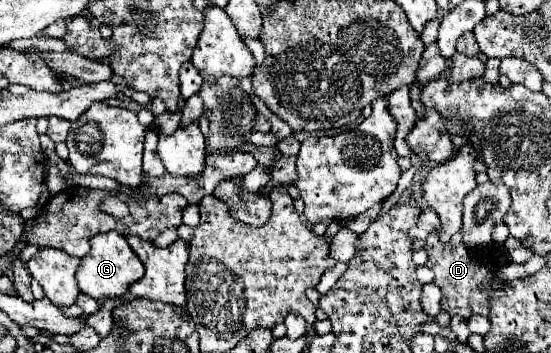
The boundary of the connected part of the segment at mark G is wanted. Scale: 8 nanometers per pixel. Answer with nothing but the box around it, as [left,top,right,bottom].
[76,231,144,299]

